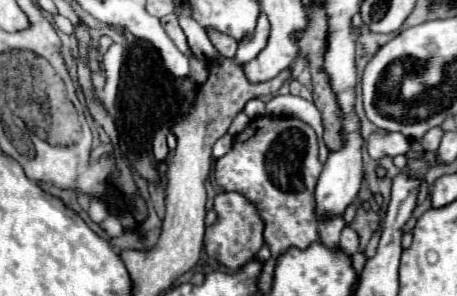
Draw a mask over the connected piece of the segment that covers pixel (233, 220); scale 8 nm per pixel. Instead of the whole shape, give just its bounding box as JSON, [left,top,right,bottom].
[204,192,264,270]

